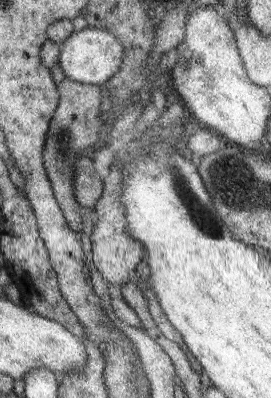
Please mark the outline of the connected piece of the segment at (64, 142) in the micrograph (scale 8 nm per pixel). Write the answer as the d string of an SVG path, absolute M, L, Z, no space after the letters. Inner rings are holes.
M65 76L57 84L57 92L59 100L48 122L41 158L46 177L48 177L48 184L50 184L54 199L65 217L67 226L73 232L80 232L82 219L78 214L78 203L75 200L72 182L74 182L75 177L75 163L81 157L90 155L89 152L94 150L94 143L98 141L98 135L100 135L100 125L103 124L98 115L100 90L98 86L76 83Z

